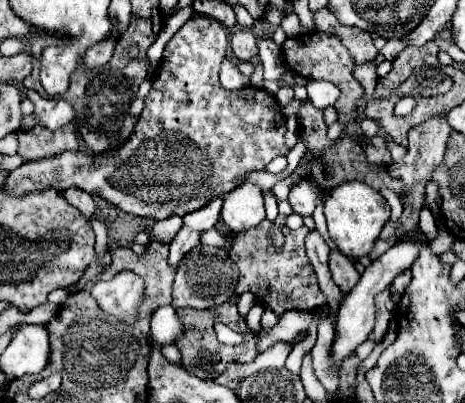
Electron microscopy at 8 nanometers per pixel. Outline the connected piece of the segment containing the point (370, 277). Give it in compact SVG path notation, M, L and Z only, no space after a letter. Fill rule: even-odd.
M417 236L417 240L401 240L397 242L393 248L389 248L381 258L373 260L361 280L357 282L357 286L345 296L341 308L339 308L339 320L337 320L337 332L335 332L335 342L333 342L333 358L337 364L341 364L349 354L355 352L355 348L365 342L373 330L373 322L375 322L375 304L373 298L383 292L387 286L393 284L393 280L403 274L405 270L411 268L413 260L417 258L417 252L421 250L421 240L427 240L427 236Z

